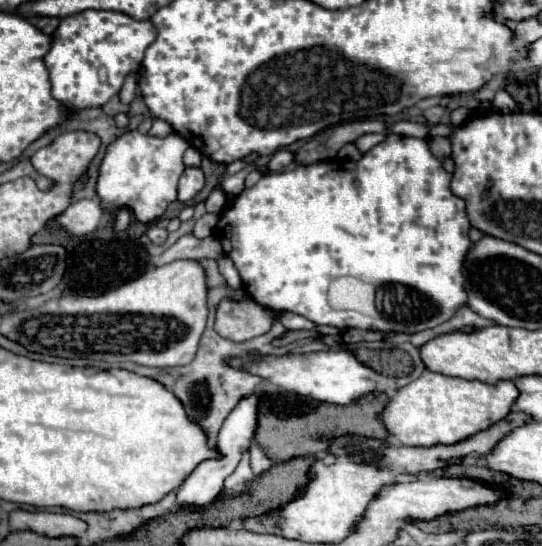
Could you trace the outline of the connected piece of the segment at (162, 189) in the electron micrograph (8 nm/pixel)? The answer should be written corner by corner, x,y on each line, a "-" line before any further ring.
125,131
115,143
109,145
99,169
97,193
101,205
105,209
125,205
141,223
151,223
153,219
161,217
169,203
177,199
177,183
185,171
183,153
187,147
187,141
175,133
159,139
141,135
139,131

